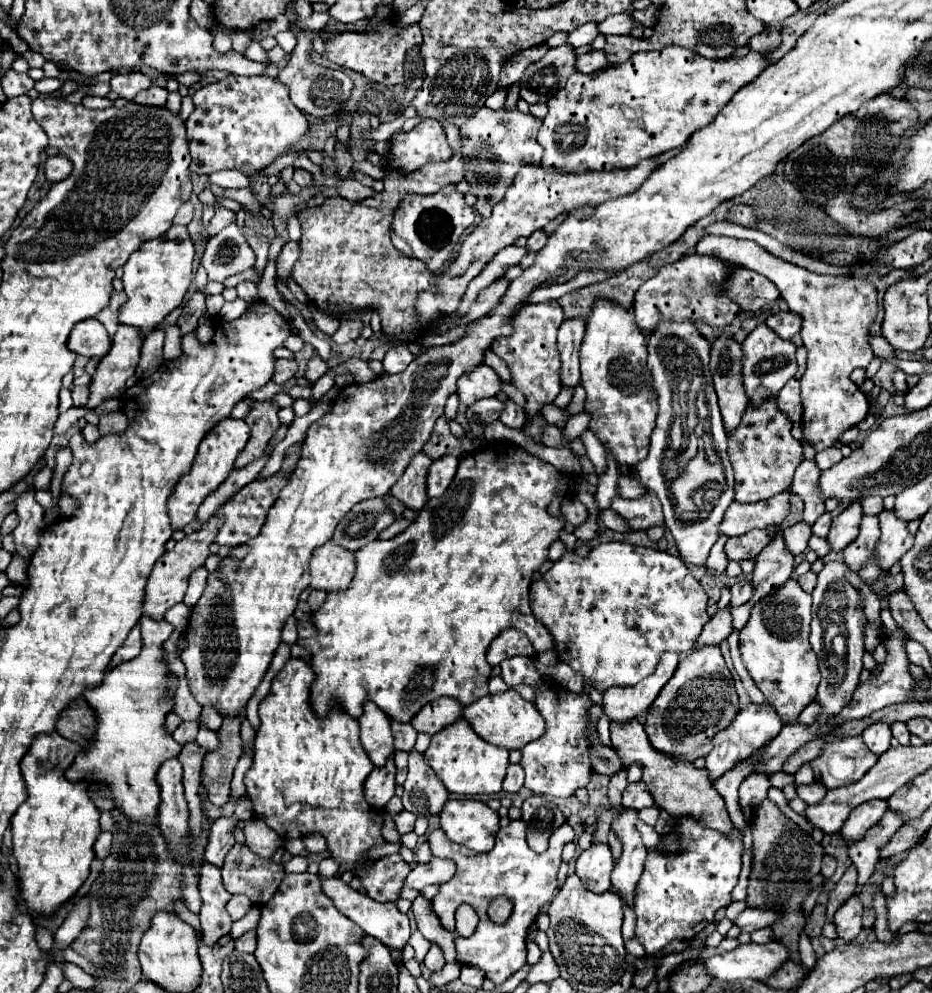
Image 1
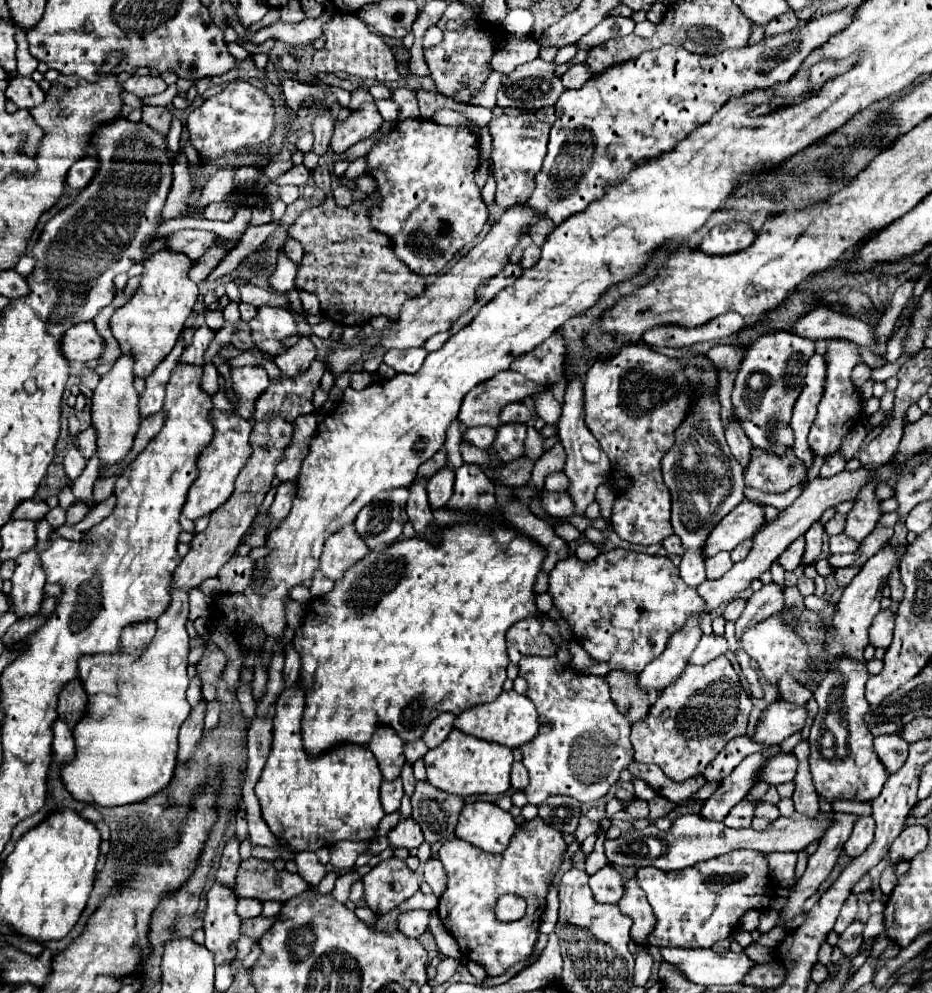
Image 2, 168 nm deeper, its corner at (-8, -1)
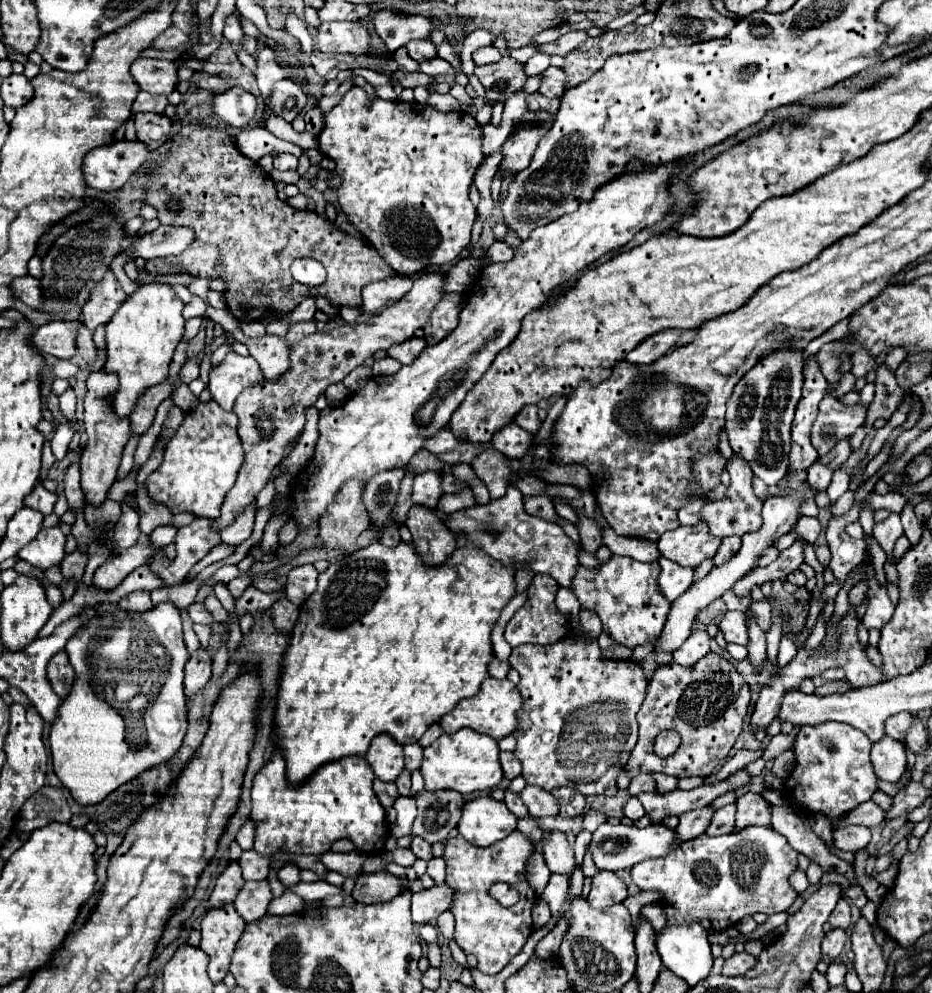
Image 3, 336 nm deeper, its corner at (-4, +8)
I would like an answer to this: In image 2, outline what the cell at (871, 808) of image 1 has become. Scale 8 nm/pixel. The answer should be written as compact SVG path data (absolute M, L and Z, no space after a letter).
M859 816L857 824L853 826L853 832L851 832L849 840L845 842L845 852L851 858L861 856L861 852L865 852L867 846L873 842L873 832L875 832L873 816Z

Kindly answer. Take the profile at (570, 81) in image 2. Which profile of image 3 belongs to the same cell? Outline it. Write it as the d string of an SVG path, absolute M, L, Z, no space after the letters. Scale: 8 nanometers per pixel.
M545 69L541 73L543 81L541 81L541 87L539 87L539 93L545 95L545 97L561 97L563 91L565 91L565 73L561 69Z

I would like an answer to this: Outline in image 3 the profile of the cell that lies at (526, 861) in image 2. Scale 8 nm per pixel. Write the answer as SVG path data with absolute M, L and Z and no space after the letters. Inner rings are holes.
M513 831L503 841L497 841L491 847L477 847L465 841L461 835L455 835L445 841L445 863L447 863L447 883L457 889L457 895L451 905L451 913L455 915L455 943L465 951L477 957L479 971L487 975L499 973L505 963L521 947L525 945L525 939L533 933L531 923L531 907L537 903L535 891L527 883L525 867L527 859L533 853L533 843L521 835L519 831ZM503 881L511 887L517 887L519 901L513 907L503 907L495 899L487 895L489 885Z

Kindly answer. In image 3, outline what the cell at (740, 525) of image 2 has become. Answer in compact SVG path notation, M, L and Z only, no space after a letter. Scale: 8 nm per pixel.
M697 523L693 527L677 527L667 531L659 539L659 551L665 559L675 561L681 567L697 567L703 559L715 555L721 539L713 539L709 531L705 531L705 523Z

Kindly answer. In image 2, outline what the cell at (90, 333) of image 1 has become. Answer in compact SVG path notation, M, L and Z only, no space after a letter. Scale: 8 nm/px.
M79 322L63 336L65 358L75 362L97 360L105 352L105 342L93 322Z

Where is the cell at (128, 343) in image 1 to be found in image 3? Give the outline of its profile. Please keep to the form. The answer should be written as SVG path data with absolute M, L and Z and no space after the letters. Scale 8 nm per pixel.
M95 371L87 379L85 431L89 435L89 441L81 455L81 489L85 495L85 503L93 507L101 505L107 499L107 491L111 489L117 475L123 447L129 441L129 419L119 419L109 407L109 393L113 393L113 389L117 389L117 377L107 375L105 371Z

